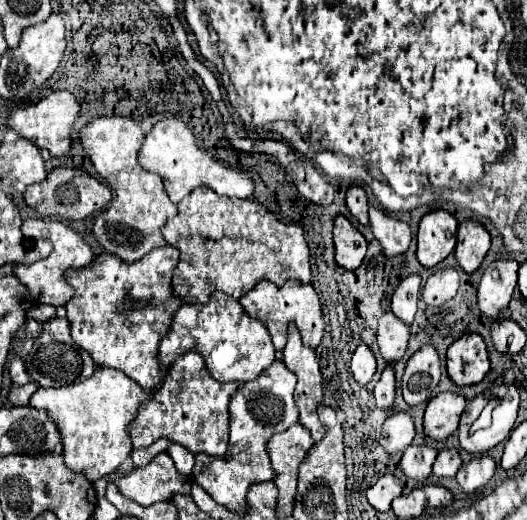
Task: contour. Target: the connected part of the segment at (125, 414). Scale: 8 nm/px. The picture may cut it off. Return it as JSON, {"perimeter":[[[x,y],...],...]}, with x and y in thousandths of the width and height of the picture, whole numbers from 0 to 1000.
{"perimeter":[[[184,708],[176,723],[150,738],[120,746],[70,746],[55,769],[55,781],[93,792],[93,808],[101,808],[116,831],[127,896],[146,908],[161,908],[165,923],[180,927],[218,908],[249,873],[249,842],[241,835],[241,819],[260,800],[264,781],[275,769],[287,769],[294,754],[298,746],[283,754],[268,750],[226,712]]]}

